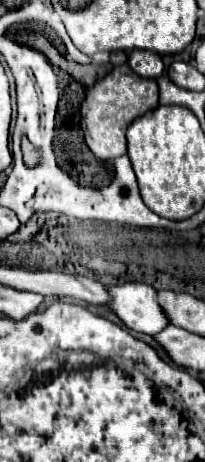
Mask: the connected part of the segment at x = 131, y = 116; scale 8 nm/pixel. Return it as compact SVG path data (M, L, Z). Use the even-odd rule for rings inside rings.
M128 65L114 67L102 81L98 81L92 89L86 91L86 99L80 109L80 127L84 131L86 145L90 147L90 151L100 161L110 161L126 155L126 129L142 113L150 113L160 105L158 95L160 89L156 79L144 79L140 75L134 75Z

